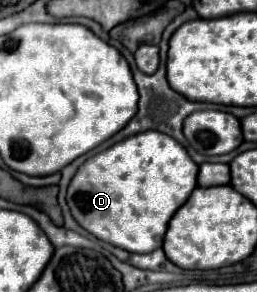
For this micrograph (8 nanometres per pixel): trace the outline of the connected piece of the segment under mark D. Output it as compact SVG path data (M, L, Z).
M145 131L89 157L71 179L67 205L75 221L97 239L129 253L159 249L173 213L197 187L197 163L181 143L159 131Z

